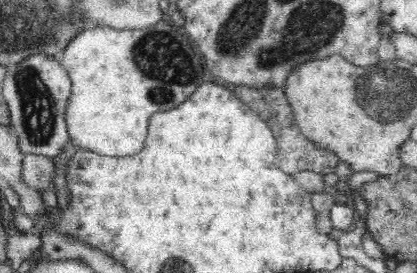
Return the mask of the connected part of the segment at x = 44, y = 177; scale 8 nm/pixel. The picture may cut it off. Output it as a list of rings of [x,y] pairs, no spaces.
[[[24,154],[22,161],[22,180],[37,190],[53,190],[54,160],[48,156]]]

